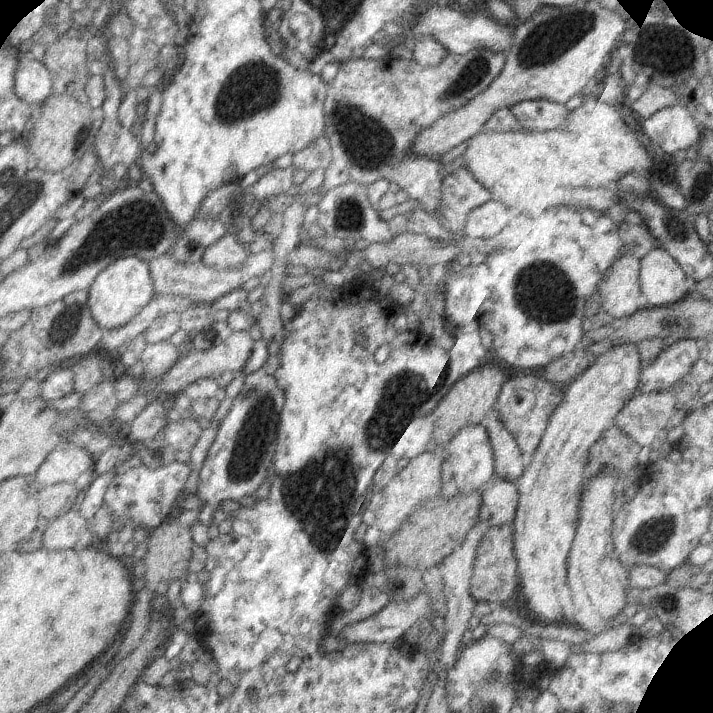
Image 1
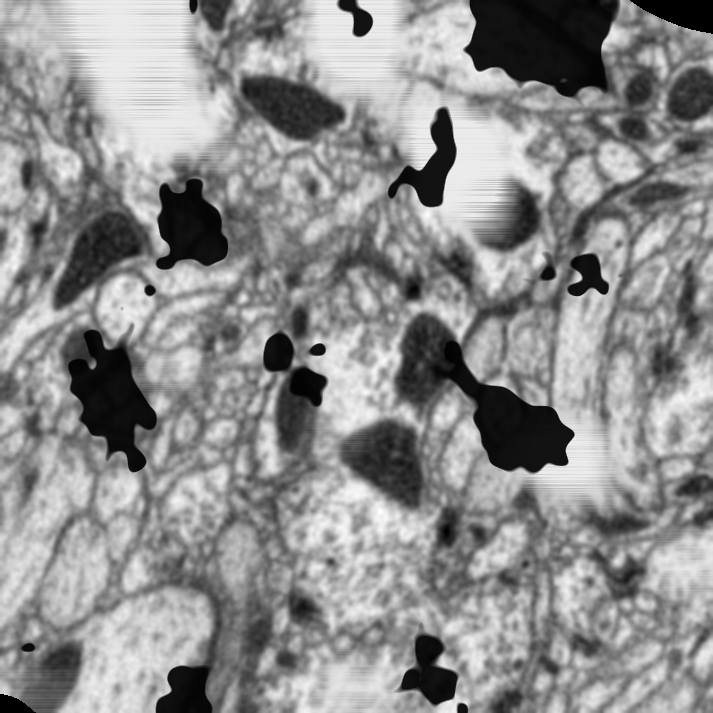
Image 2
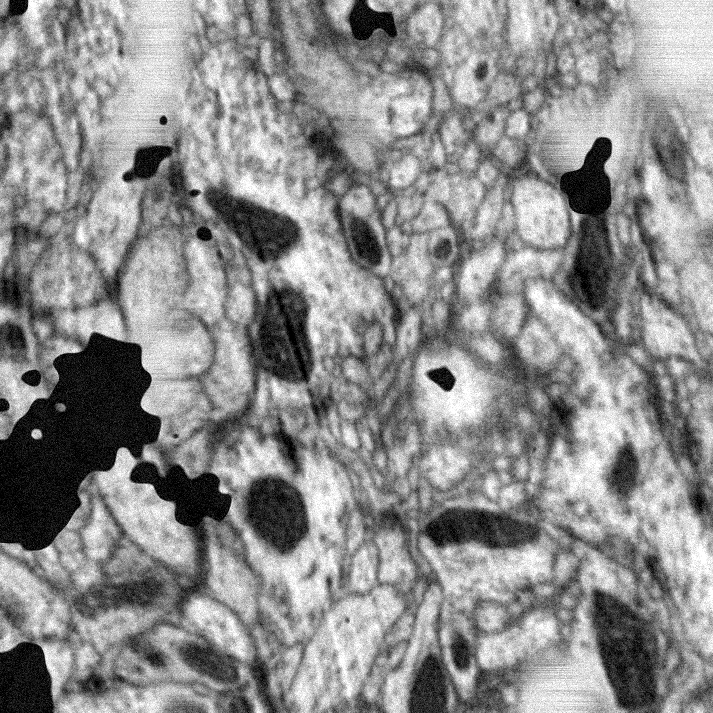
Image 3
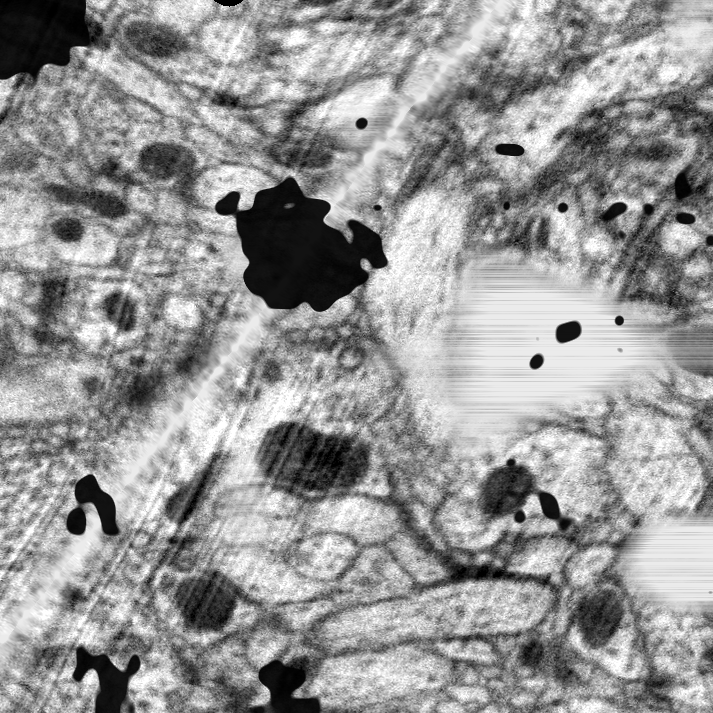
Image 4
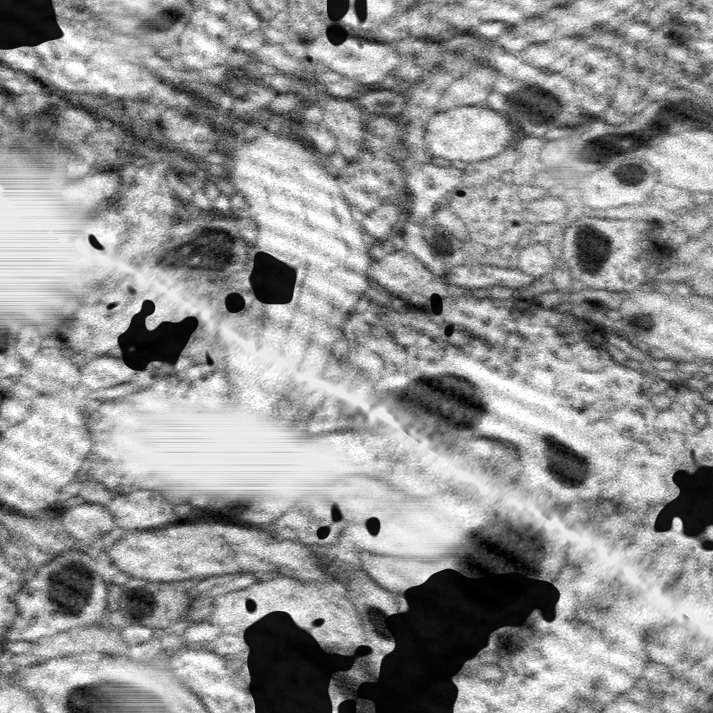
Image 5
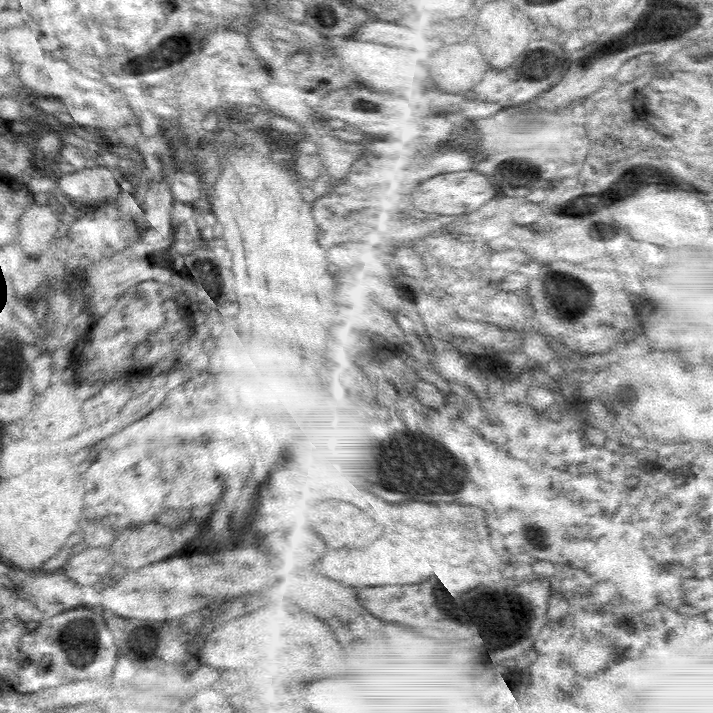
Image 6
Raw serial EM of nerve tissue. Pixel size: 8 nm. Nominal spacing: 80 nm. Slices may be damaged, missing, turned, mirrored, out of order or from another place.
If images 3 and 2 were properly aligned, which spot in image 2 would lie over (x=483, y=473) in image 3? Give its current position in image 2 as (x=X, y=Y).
(x=267, y=161)

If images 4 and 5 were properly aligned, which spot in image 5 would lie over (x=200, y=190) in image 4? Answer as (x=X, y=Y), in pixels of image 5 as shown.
(x=497, y=135)

